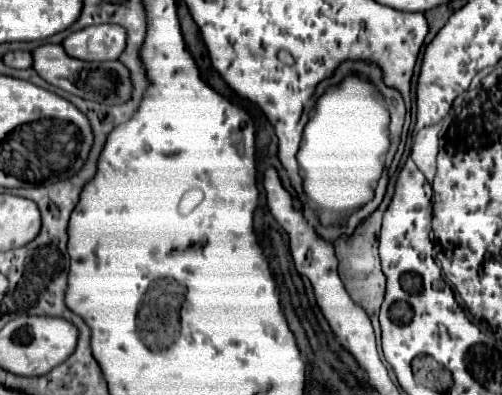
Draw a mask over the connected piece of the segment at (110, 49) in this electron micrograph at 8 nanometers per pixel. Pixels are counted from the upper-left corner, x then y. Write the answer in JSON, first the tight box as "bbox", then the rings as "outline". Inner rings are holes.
{"bbox":[63,24,127,62],"outline":[[[117,24],[87,26],[65,38],[63,48],[73,54],[73,58],[103,62],[117,60],[127,46],[127,30]]]}

